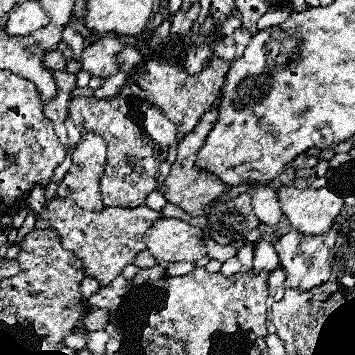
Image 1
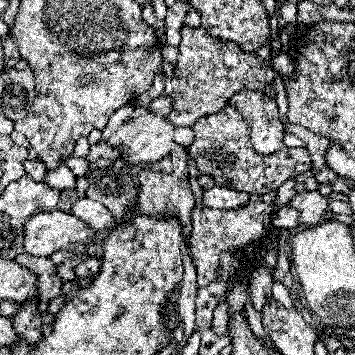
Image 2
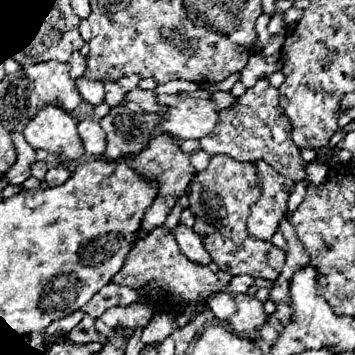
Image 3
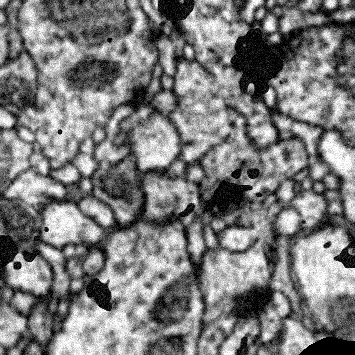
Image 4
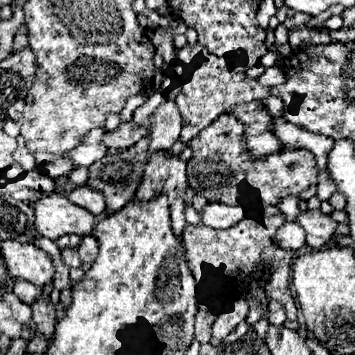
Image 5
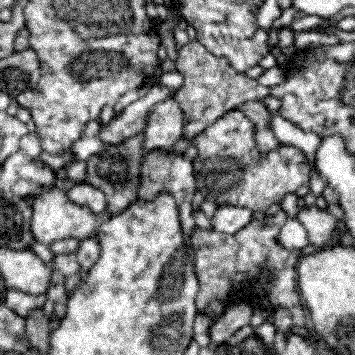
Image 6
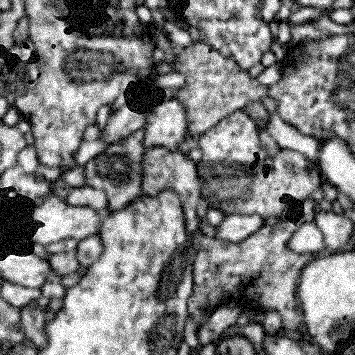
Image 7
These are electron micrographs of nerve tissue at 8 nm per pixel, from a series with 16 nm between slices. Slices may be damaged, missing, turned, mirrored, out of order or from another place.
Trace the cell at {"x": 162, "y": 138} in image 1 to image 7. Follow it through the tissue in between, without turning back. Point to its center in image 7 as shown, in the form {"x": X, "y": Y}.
{"x": 235, "y": 229}

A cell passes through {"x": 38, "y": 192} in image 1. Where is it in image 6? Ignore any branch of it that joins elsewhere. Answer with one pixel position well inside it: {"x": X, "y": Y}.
{"x": 275, "y": 76}

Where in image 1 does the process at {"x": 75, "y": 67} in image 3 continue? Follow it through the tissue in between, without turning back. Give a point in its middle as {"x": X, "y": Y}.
{"x": 275, "y": 285}

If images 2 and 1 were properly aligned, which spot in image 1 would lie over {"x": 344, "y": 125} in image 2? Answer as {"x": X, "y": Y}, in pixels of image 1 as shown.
{"x": 25, "y": 115}

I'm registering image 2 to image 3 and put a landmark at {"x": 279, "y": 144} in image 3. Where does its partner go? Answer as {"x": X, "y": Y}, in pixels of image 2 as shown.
{"x": 237, "y": 67}

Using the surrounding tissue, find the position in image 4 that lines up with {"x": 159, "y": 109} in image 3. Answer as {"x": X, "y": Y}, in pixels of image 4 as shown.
{"x": 122, "y": 154}

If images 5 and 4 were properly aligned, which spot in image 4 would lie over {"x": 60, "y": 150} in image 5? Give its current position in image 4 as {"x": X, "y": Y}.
{"x": 68, "y": 159}

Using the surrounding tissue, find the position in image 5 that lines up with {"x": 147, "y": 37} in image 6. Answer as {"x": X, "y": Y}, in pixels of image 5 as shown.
{"x": 139, "y": 45}

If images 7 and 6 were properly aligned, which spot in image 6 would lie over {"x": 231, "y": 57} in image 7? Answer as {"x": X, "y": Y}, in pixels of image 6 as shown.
{"x": 225, "y": 58}

